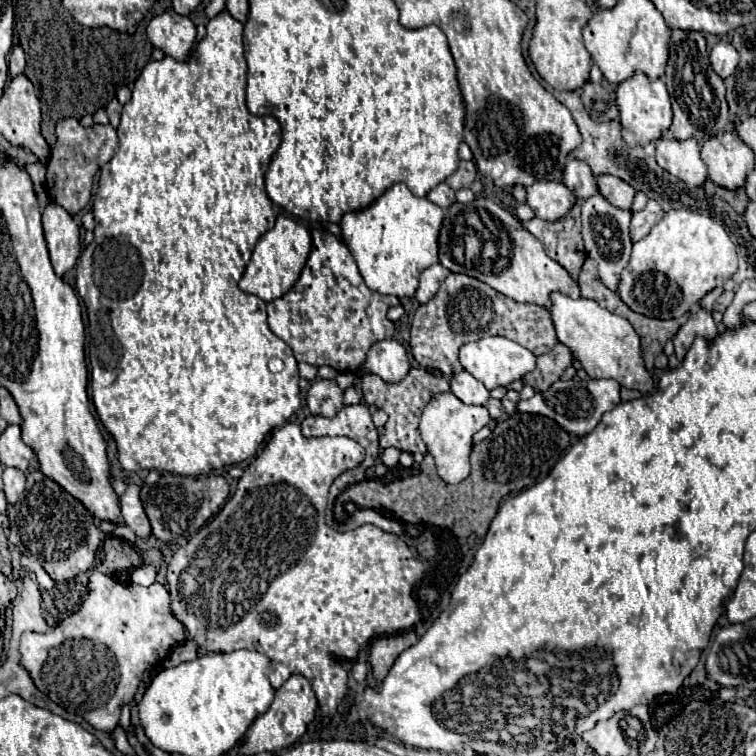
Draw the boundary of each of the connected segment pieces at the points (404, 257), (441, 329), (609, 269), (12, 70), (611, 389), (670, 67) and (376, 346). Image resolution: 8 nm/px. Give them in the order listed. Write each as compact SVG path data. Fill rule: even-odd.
M395 183L369 207L347 211L339 227L367 287L403 299L415 295L419 273L437 263L437 237L443 215L441 207L425 197L415 197L405 183Z
M449 273L449 277L441 283L435 299L415 311L409 345L415 361L421 367L439 369L443 375L455 375L463 369L457 361L459 347L467 341L477 341L489 335L507 337L529 349L533 355L549 353L557 343L555 329L545 307L539 307L535 303L517 303L497 293L479 279Z
M599 193L589 197L583 207L581 207L581 221L583 221L583 241L585 241L585 251L591 259L599 263L599 277L609 289L617 289L619 275L629 263L631 257L631 247L633 241L629 237L629 223L631 223L631 211L623 211L607 203Z
M17 45L17 47L13 47L11 57L9 57L9 75L17 77L17 75L23 75L23 71L25 71L25 53Z
M587 379L587 381L557 381L553 383L547 391L535 393L527 401L519 401L517 409L523 413L535 413L535 415L545 415L555 419L565 431L575 433L575 435L587 435L597 427L601 421L603 413L611 411L621 403L619 399L619 383L615 379Z
M673 29L671 39L669 39L669 59L665 67L665 85L671 95L671 105L673 105L673 125L671 125L671 135L679 141L683 139L697 139L703 143L711 135L717 133L717 117L723 113L723 127L729 123L729 109L725 101L725 89L723 89L723 79L717 77L711 69L709 55L707 55L707 45L705 37L699 31L683 31L683 29Z
M395 339L373 343L365 363L361 365L361 371L375 373L389 383L401 381L409 369L411 369L411 363L409 363L407 349Z

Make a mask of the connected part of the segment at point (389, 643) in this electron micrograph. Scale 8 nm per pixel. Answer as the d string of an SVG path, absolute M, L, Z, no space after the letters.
M407 631L407 633L399 633L399 635L391 635L391 637L383 637L383 639L373 641L373 645L371 645L371 657L369 657L371 669L373 669L373 677L377 681L381 681L389 673L393 661L407 647L411 647L413 643L417 643L417 635L413 631Z

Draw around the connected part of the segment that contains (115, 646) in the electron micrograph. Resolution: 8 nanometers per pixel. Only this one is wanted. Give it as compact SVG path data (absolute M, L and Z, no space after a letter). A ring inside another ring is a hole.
M95 571L87 587L89 593L79 611L63 619L47 633L25 633L21 637L21 667L29 671L35 687L53 703L85 719L95 729L113 733L121 715L121 707L133 699L143 675L151 667L163 663L171 655L173 647L185 641L185 627L173 615L169 591L161 583L153 583L151 587L119 585L111 577ZM103 645L109 649L107 653L103 653Z

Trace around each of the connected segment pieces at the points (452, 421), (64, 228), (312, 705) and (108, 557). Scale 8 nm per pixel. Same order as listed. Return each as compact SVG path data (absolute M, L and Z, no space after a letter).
M453 393L435 395L425 405L423 415L421 415L421 423L419 423L419 431L421 431L421 437L427 445L427 453L433 455L435 465L437 465L437 473L445 483L455 485L455 483L461 483L463 479L469 477L469 473L471 473L469 455L473 449L473 435L481 427L485 427L489 421L491 421L491 417L485 407L465 405Z
M49 203L43 209L43 229L51 263L55 267L55 273L61 277L76 265L77 257L81 253L79 225L61 205Z
M291 675L275 691L275 701L271 703L271 707L263 715L259 715L249 727L241 755L257 755L263 751L277 751L277 749L291 747L305 733L307 725L315 717L315 711L317 711L317 697L313 695L309 681L303 675Z
M107 537L105 539L105 573L113 575L117 571L125 571L125 569L137 569L143 565L141 555L137 553L137 549L117 537Z

